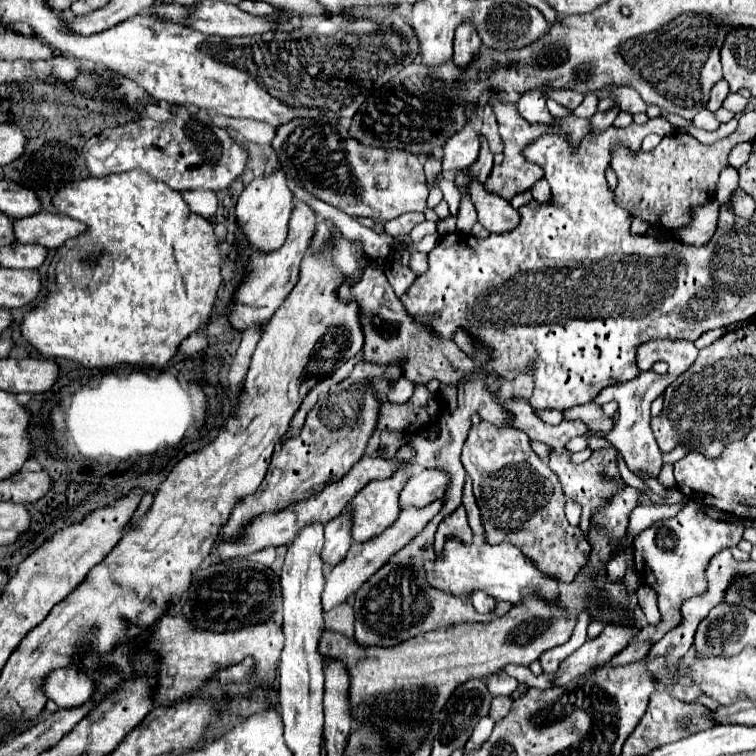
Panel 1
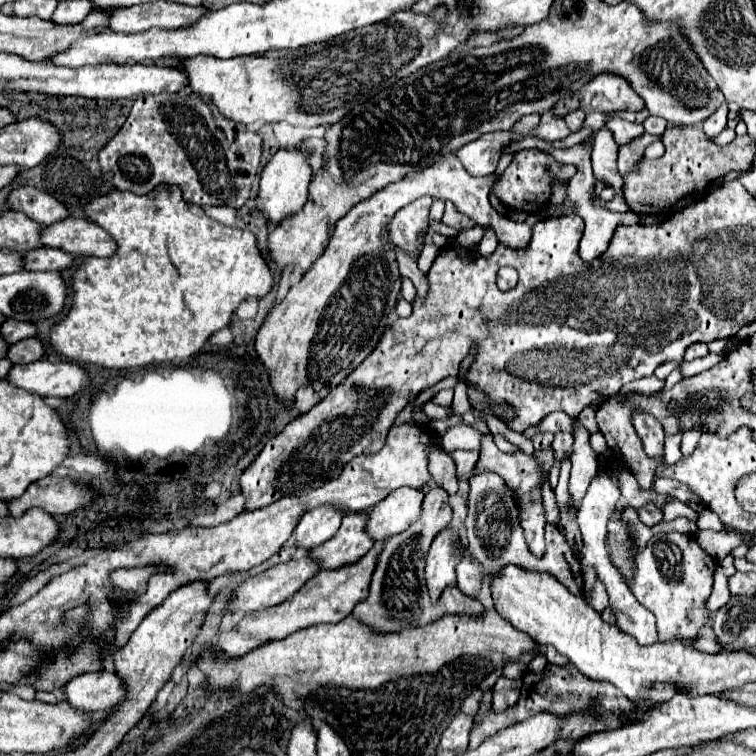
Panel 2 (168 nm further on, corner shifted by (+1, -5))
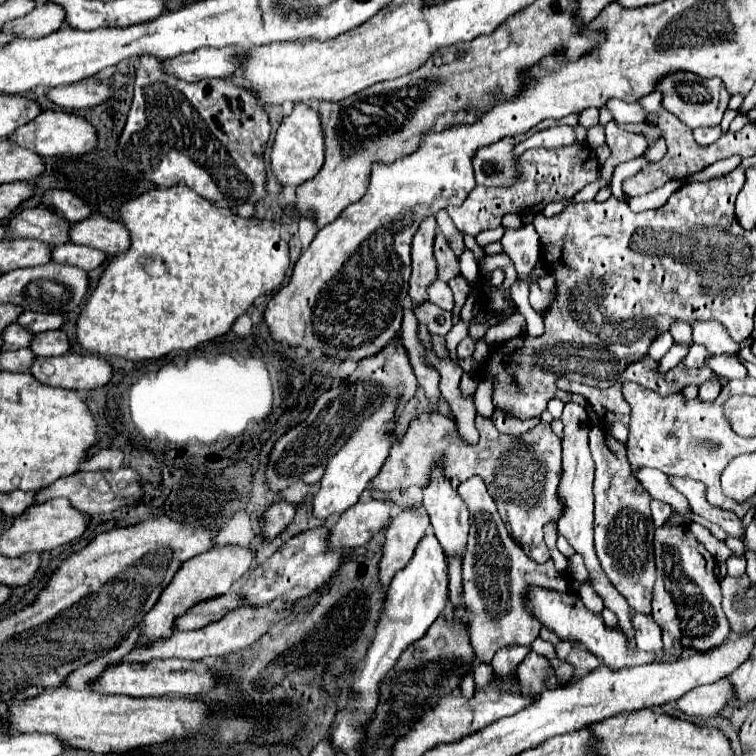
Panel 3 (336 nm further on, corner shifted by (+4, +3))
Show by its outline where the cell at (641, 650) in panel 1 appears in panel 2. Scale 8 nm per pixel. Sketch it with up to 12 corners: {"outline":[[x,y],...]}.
{"outline":[[704,628],[694,642],[682,642],[704,652],[722,650],[712,628]]}

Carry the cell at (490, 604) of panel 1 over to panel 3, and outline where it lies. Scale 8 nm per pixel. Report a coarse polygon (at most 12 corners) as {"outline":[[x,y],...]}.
{"outline":[[439,468],[423,506],[445,554],[463,558],[469,512]]}

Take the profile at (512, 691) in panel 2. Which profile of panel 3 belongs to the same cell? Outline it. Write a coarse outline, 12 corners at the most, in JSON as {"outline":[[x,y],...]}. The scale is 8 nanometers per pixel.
{"outline":[[531,648],[499,650],[491,660],[499,678],[511,674]]}

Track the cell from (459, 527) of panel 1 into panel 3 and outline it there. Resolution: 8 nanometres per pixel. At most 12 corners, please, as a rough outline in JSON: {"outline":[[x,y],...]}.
{"outline":[[433,534],[395,574],[353,700],[335,716],[335,750],[359,752],[379,682],[449,598]]}

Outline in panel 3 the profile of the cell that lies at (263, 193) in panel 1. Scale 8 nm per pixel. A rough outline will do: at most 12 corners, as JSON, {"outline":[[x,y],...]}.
{"outline":[[295,104],[275,132],[271,172],[301,186],[323,166],[319,114]]}

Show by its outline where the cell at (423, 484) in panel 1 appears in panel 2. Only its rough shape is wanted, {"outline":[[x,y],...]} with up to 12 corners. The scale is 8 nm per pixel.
{"outline":[[394,490],[366,512],[378,542],[418,520],[422,490]]}

